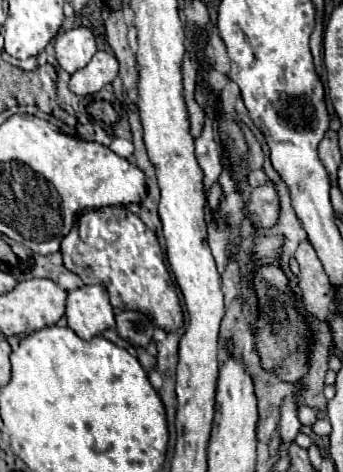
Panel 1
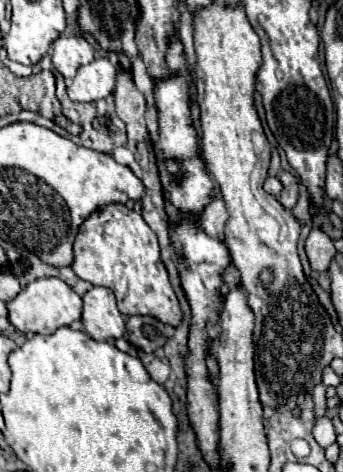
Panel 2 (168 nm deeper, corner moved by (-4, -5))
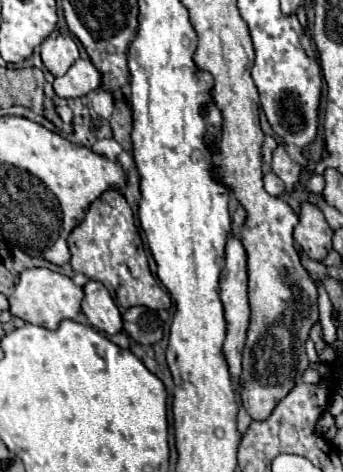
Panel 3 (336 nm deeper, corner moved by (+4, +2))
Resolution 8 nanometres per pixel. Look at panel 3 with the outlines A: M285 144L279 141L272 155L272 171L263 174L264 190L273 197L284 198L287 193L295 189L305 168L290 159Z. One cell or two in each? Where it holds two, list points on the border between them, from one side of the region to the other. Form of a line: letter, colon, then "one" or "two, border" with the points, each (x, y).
A: two, border (271, 172), (279, 178), (287, 192)

